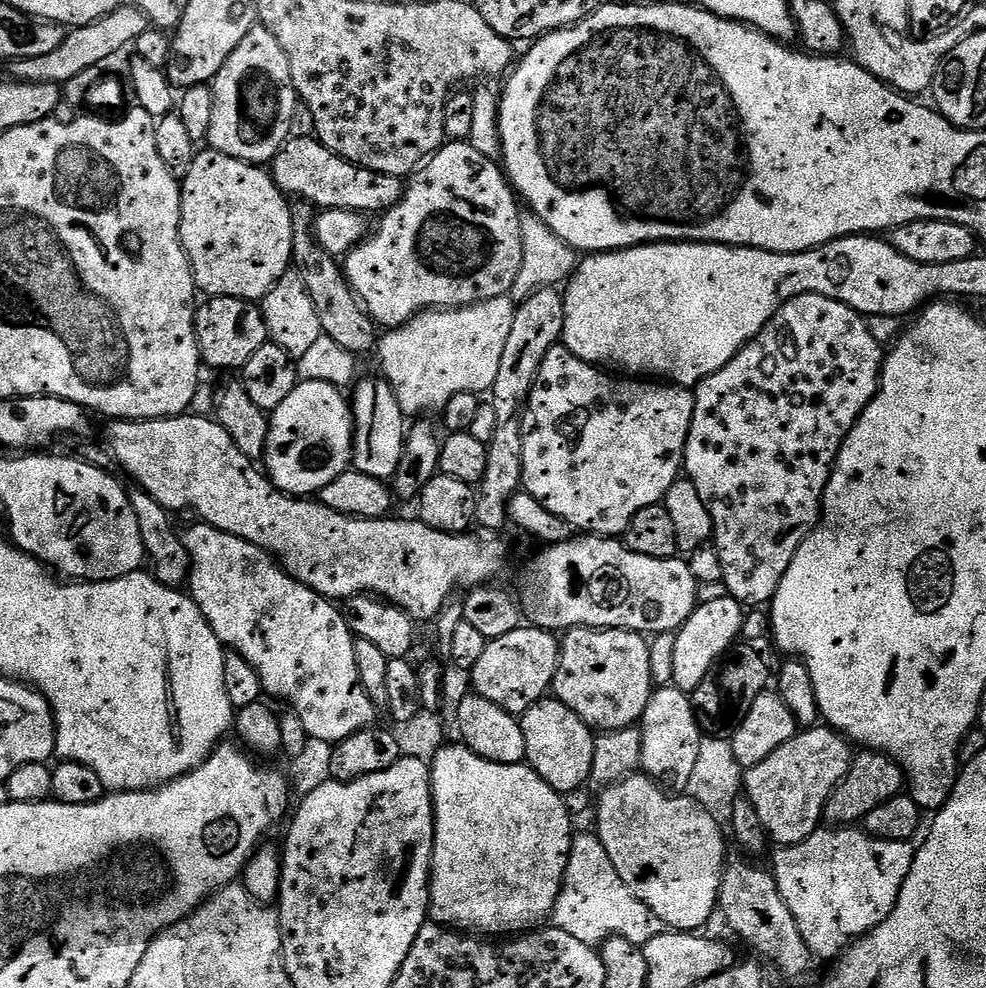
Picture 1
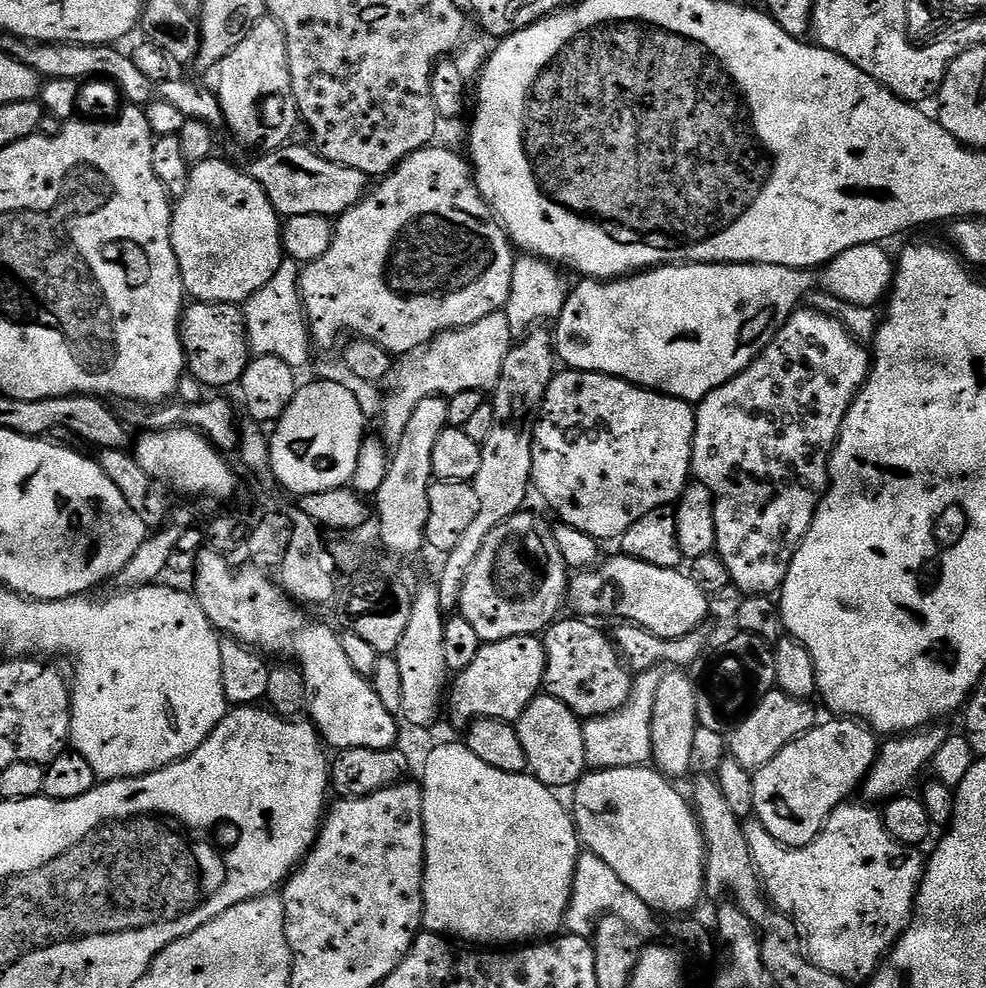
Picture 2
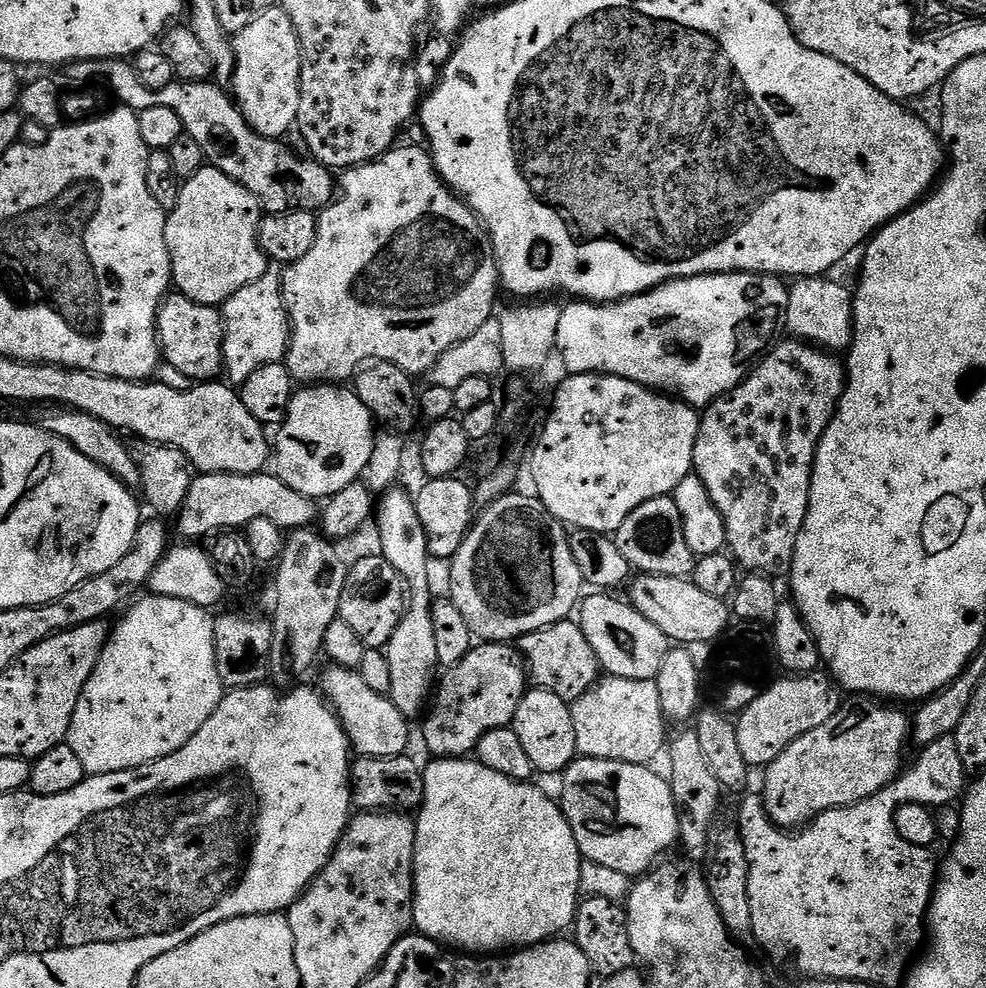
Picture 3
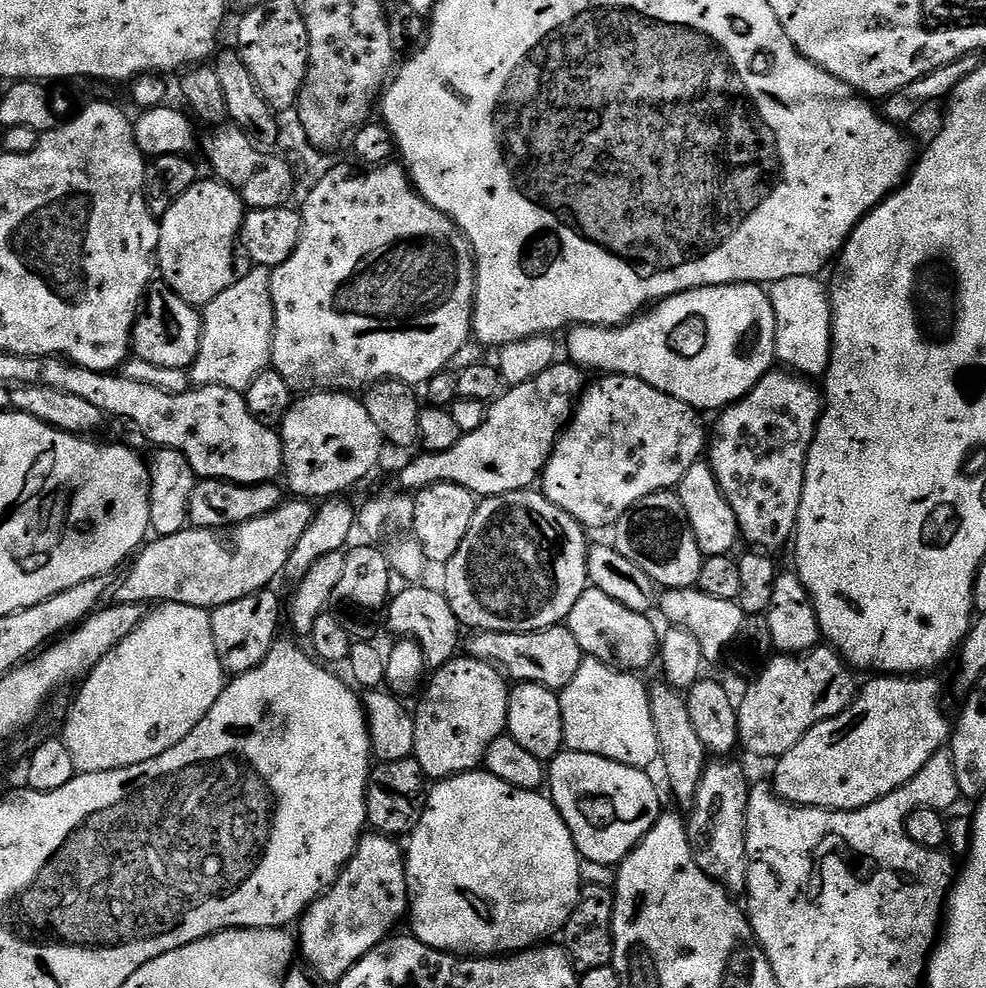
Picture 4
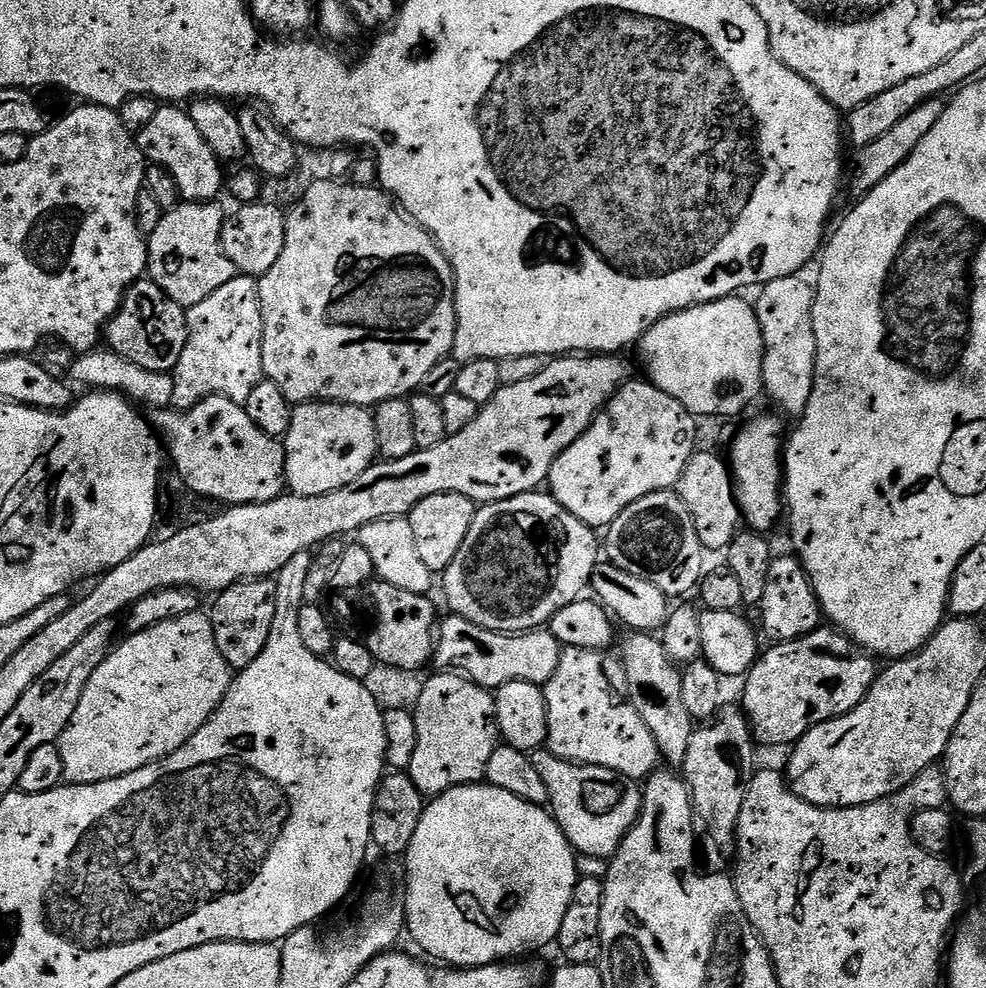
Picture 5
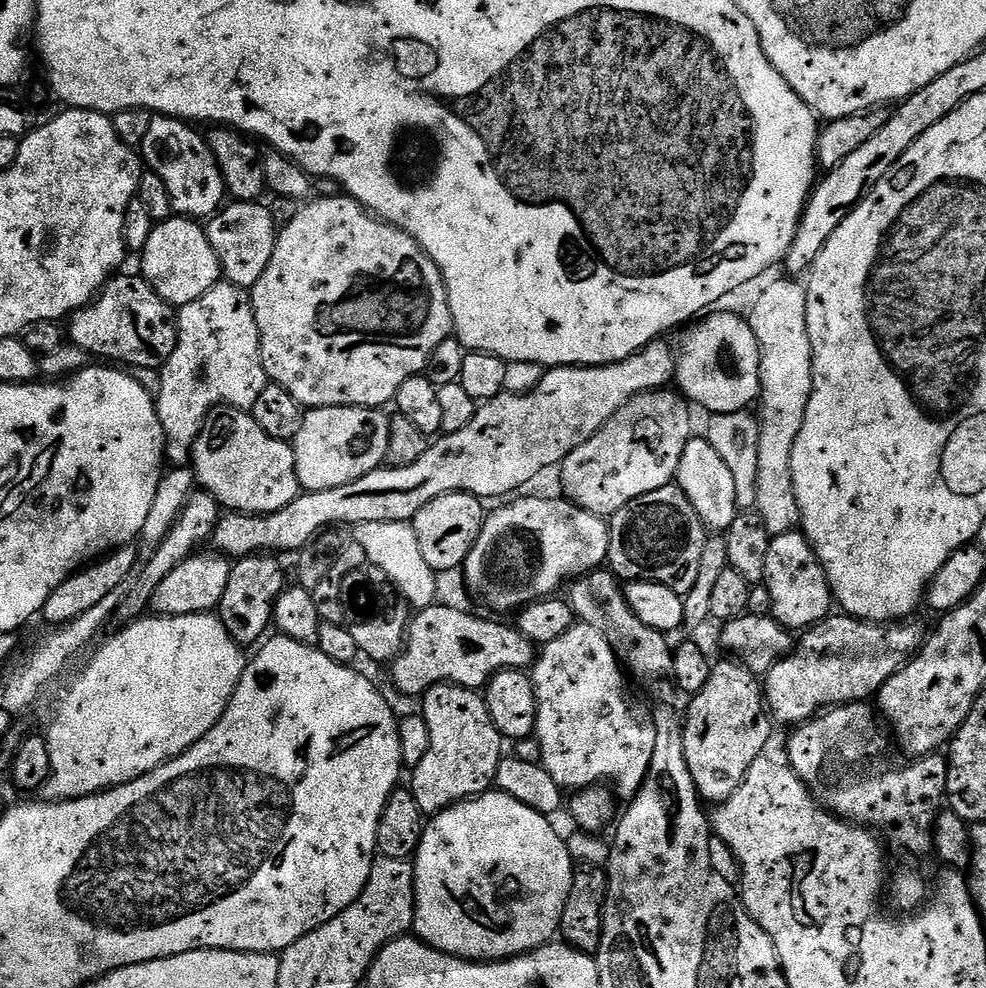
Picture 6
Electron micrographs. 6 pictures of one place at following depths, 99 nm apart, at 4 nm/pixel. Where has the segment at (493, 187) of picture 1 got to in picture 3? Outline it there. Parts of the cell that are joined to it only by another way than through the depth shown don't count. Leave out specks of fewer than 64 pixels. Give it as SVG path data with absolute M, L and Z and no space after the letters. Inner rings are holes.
M393 147L391 152L370 164L343 169L341 176L344 177L341 180L339 177L338 180L338 195L319 213L314 246L310 246L309 252L303 258L298 258L298 262L283 269L284 305L288 311L290 325L286 363L293 381L301 385L324 386L329 382L348 382L355 377L361 366L378 360L390 362L409 374L431 373L434 362L438 362L438 358L442 358L446 350L470 338L470 334L474 334L487 320L493 319L492 307L496 304L496 288L498 292L501 283L500 268L496 265L496 255L492 249L492 237L489 236L488 229L481 224L476 213L436 173L432 153L427 147L400 147Z

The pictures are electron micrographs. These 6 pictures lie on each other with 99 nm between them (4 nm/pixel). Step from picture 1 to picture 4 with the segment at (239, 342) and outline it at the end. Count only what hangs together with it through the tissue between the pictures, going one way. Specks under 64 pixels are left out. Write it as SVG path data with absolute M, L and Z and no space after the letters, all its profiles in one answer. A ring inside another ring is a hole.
M156 282L149 287L143 301L136 325L132 328L131 351L138 359L144 359L156 366L191 369L198 358L202 342L204 322L201 313L187 304L181 296L163 283Z

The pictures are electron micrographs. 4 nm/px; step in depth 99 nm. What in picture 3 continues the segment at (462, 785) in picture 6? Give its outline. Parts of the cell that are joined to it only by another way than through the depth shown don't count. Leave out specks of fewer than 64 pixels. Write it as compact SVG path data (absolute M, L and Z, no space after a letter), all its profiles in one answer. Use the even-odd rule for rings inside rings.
M508 642L477 643L455 666L447 669L438 680L438 687L430 700L427 709L428 717L424 720L424 744L436 758L464 758L475 753L478 742L490 730L507 728L512 723L518 710L518 702L522 702L530 677L526 671L526 661L519 651Z

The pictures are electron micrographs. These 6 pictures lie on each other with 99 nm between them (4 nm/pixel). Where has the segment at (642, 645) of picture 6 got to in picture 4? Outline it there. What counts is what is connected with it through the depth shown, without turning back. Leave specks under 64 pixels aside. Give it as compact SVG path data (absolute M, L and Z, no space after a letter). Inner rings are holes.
M653 683L648 689L650 715L654 718L654 731L658 733L659 763L664 764L664 776L668 779L668 788L673 798L684 806L690 806L696 797L696 787L704 773L704 765L709 763L710 753L702 746L690 722L687 699L671 684L659 683Z

